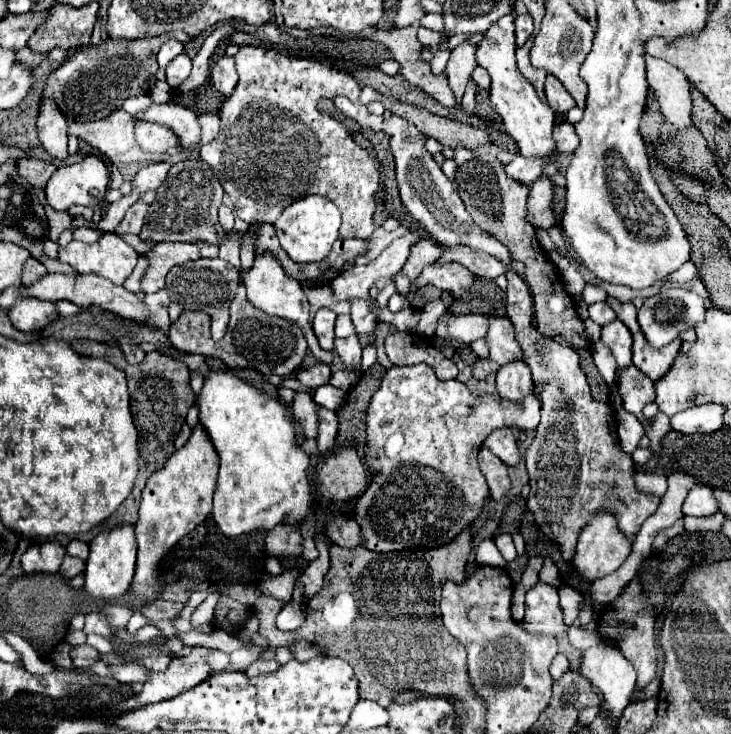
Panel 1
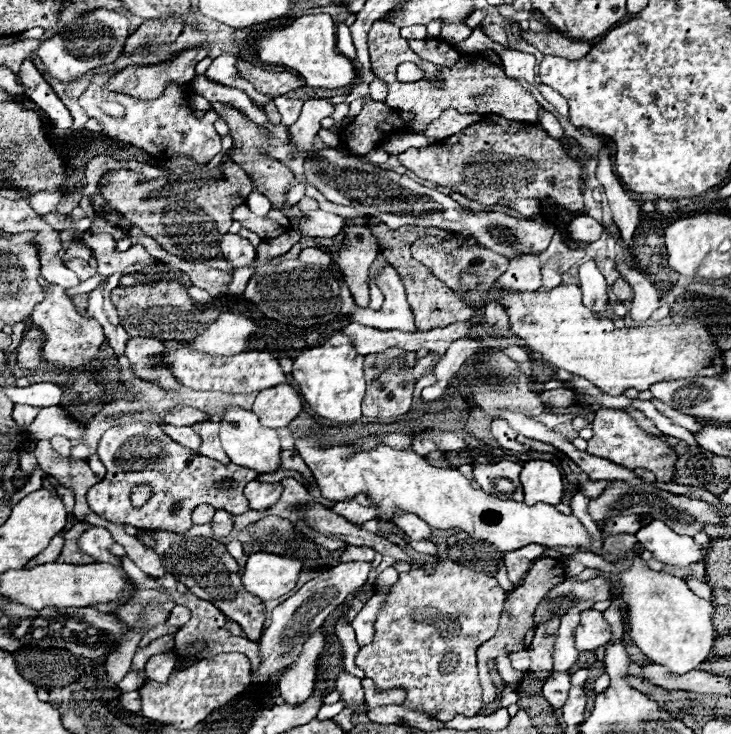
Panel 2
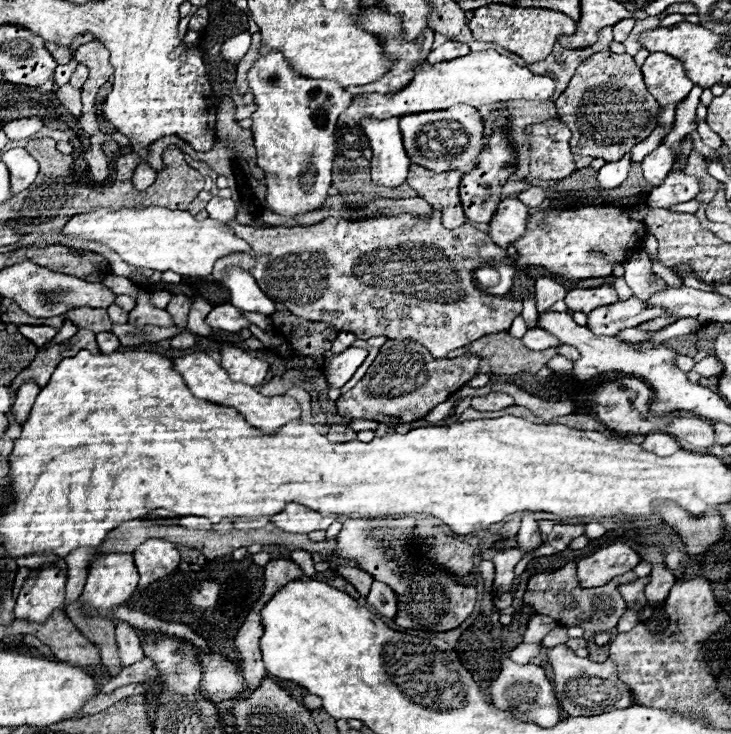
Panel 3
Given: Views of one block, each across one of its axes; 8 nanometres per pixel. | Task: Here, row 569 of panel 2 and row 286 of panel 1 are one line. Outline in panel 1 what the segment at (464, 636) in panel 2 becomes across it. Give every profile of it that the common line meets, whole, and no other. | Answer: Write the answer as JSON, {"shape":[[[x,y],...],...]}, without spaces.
{"shape":[[[450,262],[444,266],[428,266],[424,272],[416,278],[416,286],[426,286],[432,284],[438,290],[450,292],[454,298],[460,298],[466,294],[472,286],[472,274],[458,262]]]}

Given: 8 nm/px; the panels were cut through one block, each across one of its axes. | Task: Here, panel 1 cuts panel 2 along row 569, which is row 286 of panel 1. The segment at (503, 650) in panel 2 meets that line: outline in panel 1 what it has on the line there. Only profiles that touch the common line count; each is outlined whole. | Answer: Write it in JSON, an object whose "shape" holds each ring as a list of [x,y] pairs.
{"shape":[[[466,162],[466,164],[458,166],[458,170],[456,170],[456,176],[454,176],[456,190],[462,198],[462,202],[466,204],[470,216],[474,218],[474,222],[480,228],[484,228],[486,232],[496,234],[500,238],[500,242],[510,248],[512,260],[520,260],[526,264],[524,280],[528,282],[532,296],[536,300],[534,316],[536,316],[538,330],[544,336],[562,334],[572,348],[586,348],[590,342],[584,332],[584,322],[580,320],[572,298],[566,294],[564,284],[560,284],[562,278],[560,278],[558,270],[548,262],[546,254],[542,252],[542,246],[538,244],[534,226],[528,224],[524,218],[528,186],[520,184],[518,180],[512,180],[510,176],[504,176],[504,168],[506,168],[506,164],[502,164],[502,162],[494,162],[494,164]]]}

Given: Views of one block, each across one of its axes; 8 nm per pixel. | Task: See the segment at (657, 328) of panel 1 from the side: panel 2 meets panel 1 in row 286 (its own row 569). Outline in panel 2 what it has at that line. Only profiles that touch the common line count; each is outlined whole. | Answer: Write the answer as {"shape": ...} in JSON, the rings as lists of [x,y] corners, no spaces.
{"shape":[[[652,520],[636,532],[640,546],[652,552],[654,560],[666,564],[668,568],[688,568],[706,558],[706,548],[696,544],[694,538],[676,534],[662,520]]]}

